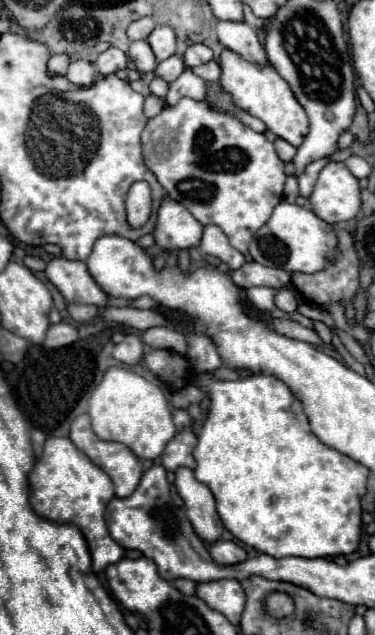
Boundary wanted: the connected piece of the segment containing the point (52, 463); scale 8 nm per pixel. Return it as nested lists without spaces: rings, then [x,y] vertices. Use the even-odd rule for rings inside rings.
[[[49,437],[45,441],[43,455],[37,459],[33,471],[29,473],[31,493],[29,501],[35,513],[47,521],[55,523],[71,523],[81,529],[89,543],[93,571],[101,573],[107,565],[117,563],[125,549],[109,535],[105,525],[105,509],[107,503],[115,497],[115,487],[107,473],[103,473],[97,465],[93,465],[67,437]]]

